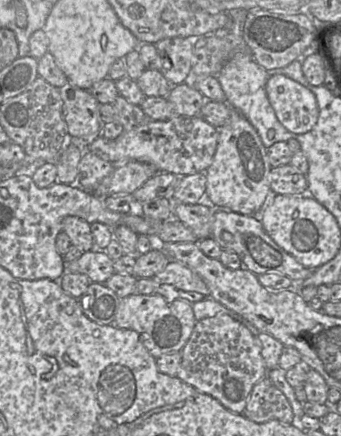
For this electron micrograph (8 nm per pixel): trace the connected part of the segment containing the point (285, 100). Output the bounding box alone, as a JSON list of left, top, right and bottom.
[266,72,319,134]

